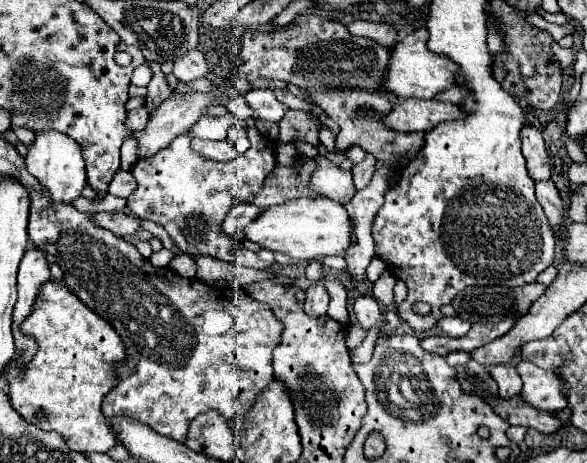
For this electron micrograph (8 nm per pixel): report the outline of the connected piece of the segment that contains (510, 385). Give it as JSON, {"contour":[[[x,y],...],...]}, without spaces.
{"contour":[[[498,365],[490,369],[494,381],[498,383],[500,389],[500,397],[502,399],[512,399],[516,395],[520,395],[522,391],[522,379],[516,373],[516,369],[512,365]]]}

